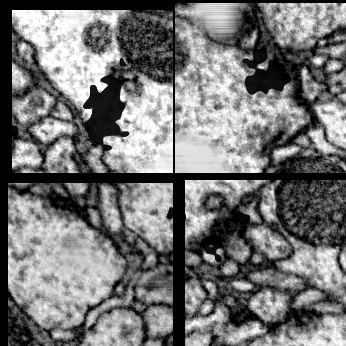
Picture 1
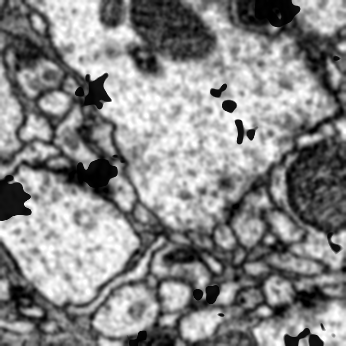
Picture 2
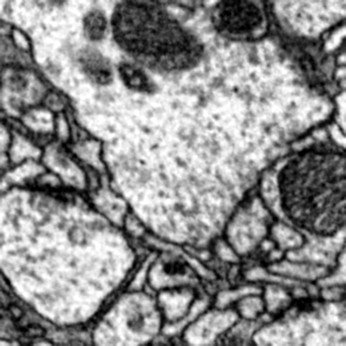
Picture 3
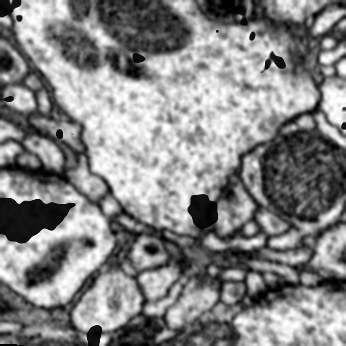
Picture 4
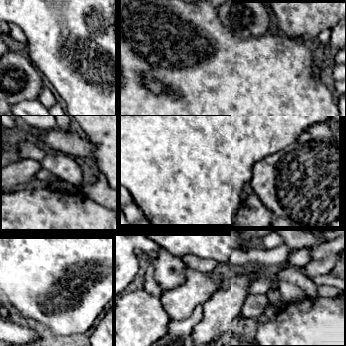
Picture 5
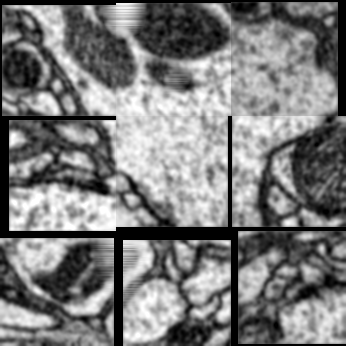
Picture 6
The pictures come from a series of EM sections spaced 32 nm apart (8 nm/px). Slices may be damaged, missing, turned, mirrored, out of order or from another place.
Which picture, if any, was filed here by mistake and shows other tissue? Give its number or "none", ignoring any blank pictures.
none

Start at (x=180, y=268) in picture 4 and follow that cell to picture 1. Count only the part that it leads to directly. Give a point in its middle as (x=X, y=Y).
(x=162, y=320)

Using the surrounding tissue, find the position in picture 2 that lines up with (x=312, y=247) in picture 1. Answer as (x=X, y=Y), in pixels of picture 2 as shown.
(x=321, y=231)

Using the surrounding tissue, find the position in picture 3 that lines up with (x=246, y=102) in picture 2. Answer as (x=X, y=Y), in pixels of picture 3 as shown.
(x=233, y=110)

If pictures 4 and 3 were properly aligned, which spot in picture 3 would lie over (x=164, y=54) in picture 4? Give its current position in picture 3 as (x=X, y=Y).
(x=181, y=71)

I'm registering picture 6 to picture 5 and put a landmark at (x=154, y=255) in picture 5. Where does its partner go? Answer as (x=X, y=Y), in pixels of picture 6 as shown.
(x=170, y=244)

